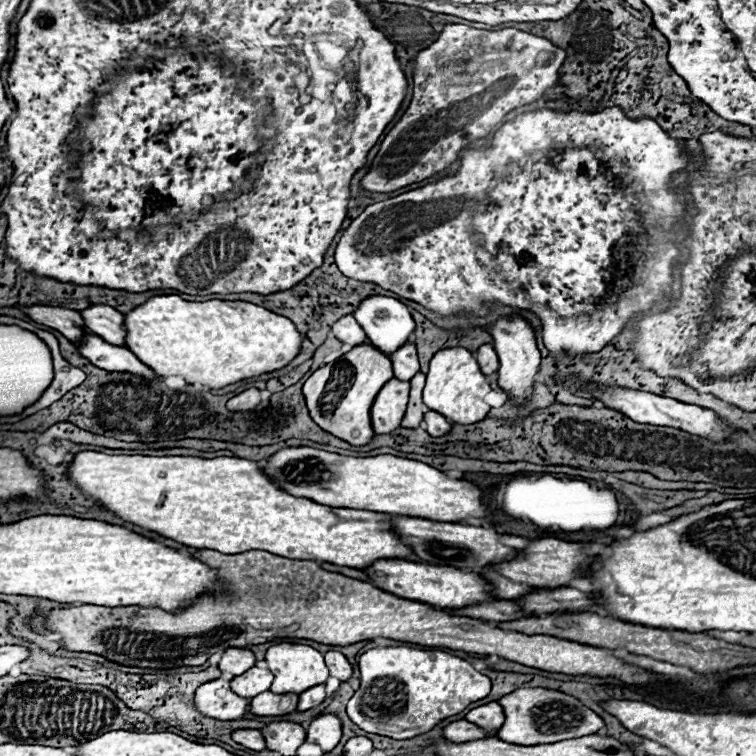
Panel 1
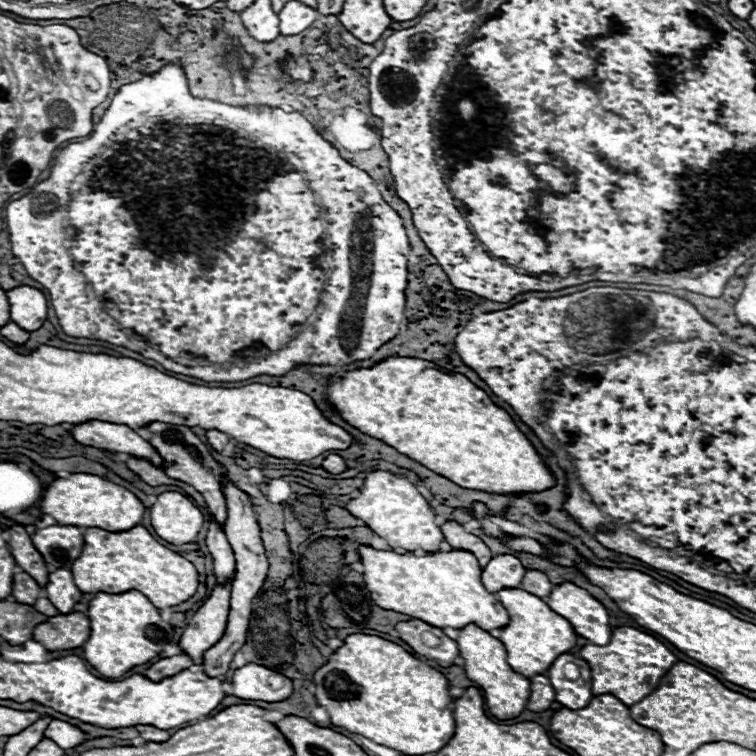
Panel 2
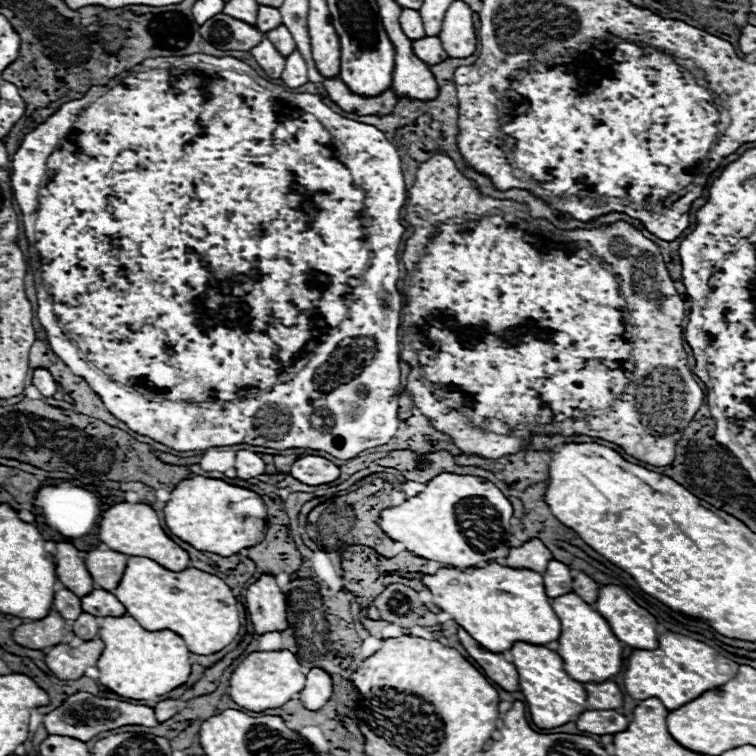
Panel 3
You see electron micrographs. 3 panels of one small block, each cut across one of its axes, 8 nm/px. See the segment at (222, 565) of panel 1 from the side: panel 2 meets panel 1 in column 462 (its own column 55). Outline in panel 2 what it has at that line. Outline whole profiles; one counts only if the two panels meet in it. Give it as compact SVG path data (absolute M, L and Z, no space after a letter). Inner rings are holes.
M80 612L60 614L48 618L34 628L34 640L46 650L72 650L80 648L90 636L90 620Z

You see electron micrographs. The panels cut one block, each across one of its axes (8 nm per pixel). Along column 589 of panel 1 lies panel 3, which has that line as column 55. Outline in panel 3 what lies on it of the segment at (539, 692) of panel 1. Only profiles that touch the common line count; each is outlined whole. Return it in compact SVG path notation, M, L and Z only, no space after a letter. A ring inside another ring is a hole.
M76 692L72 696L68 696L56 710L52 710L50 714L42 716L42 724L46 728L48 734L60 734L60 736L76 736L76 740L92 740L96 734L106 732L106 730L114 730L120 726L158 726L160 722L156 720L154 708L150 706L136 706L136 704L128 704L128 702L120 702L120 700L108 700L108 698L98 698L94 694L88 692Z

